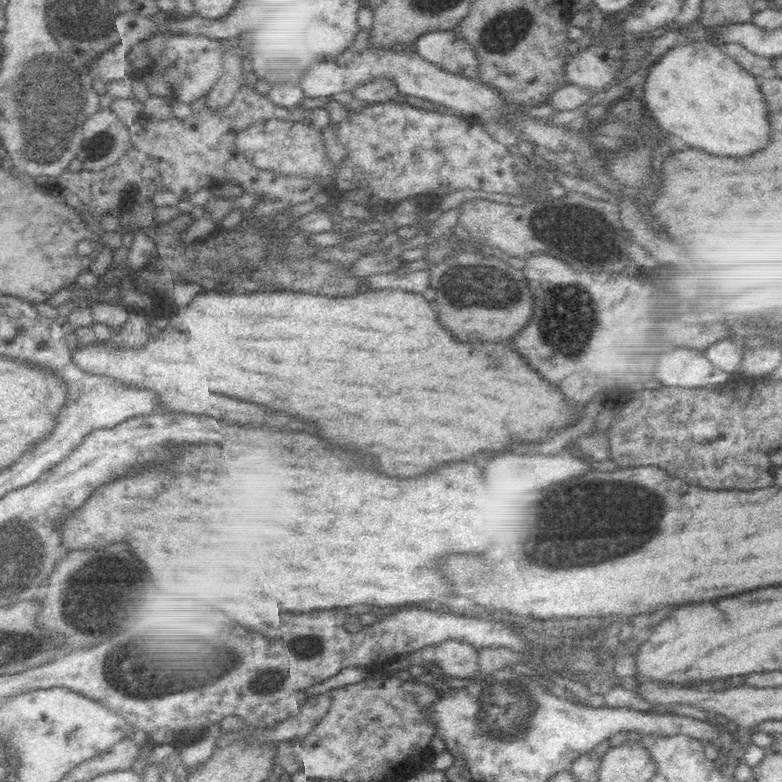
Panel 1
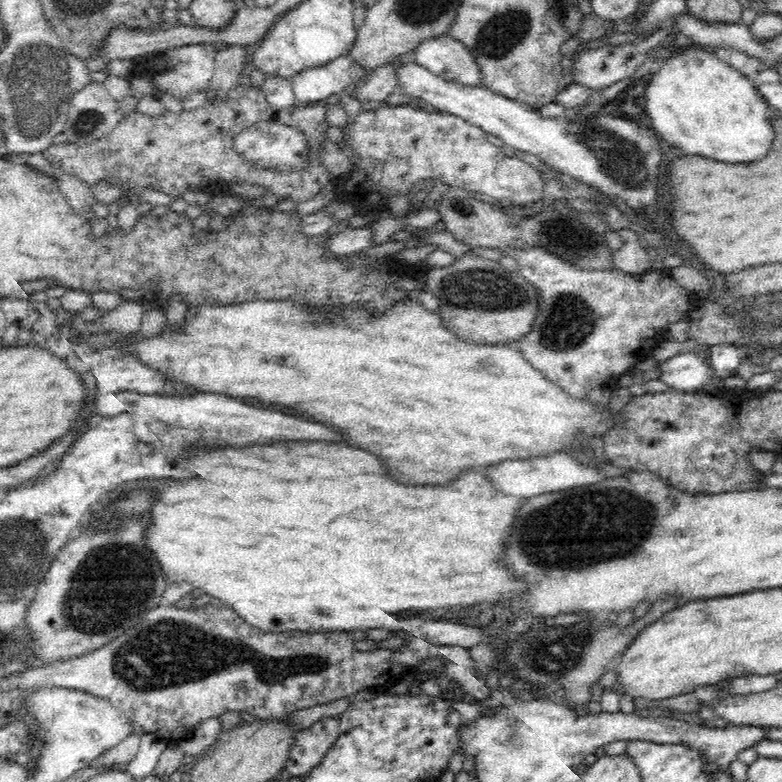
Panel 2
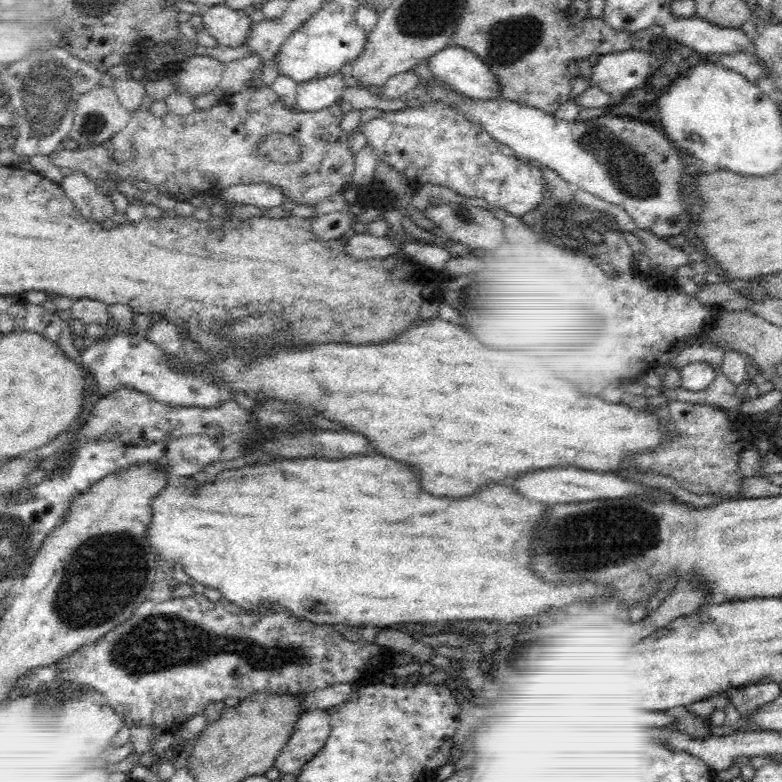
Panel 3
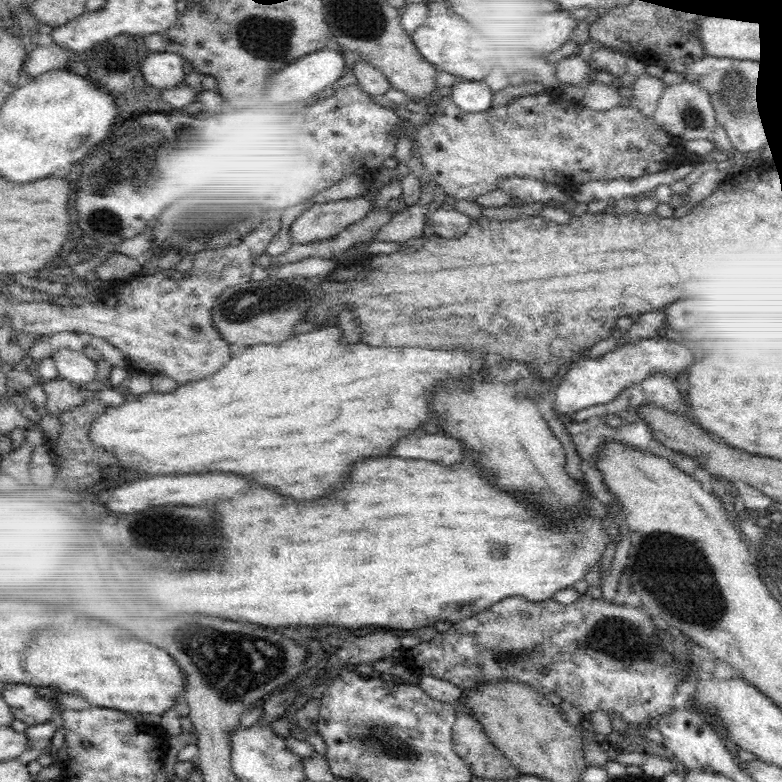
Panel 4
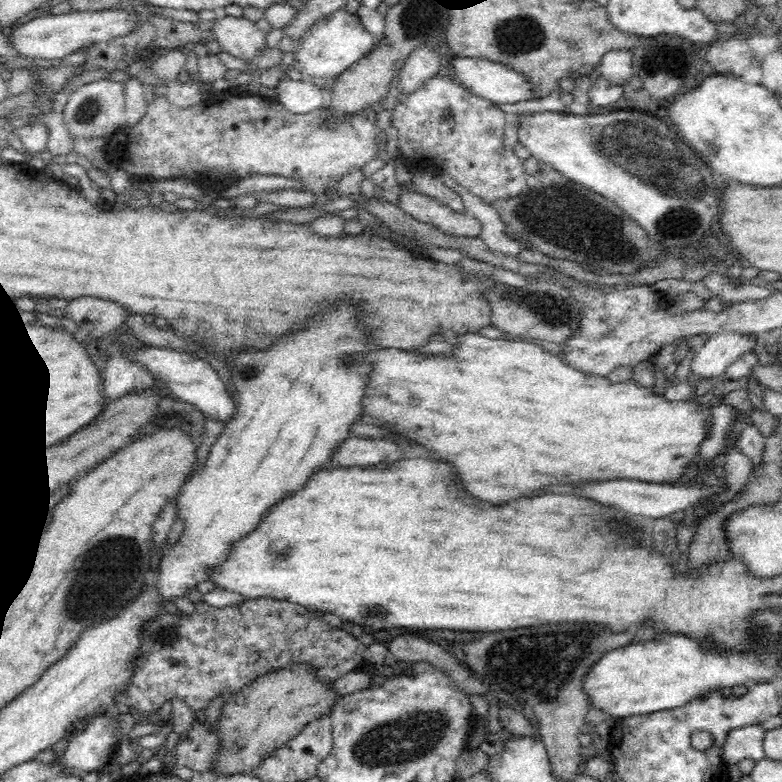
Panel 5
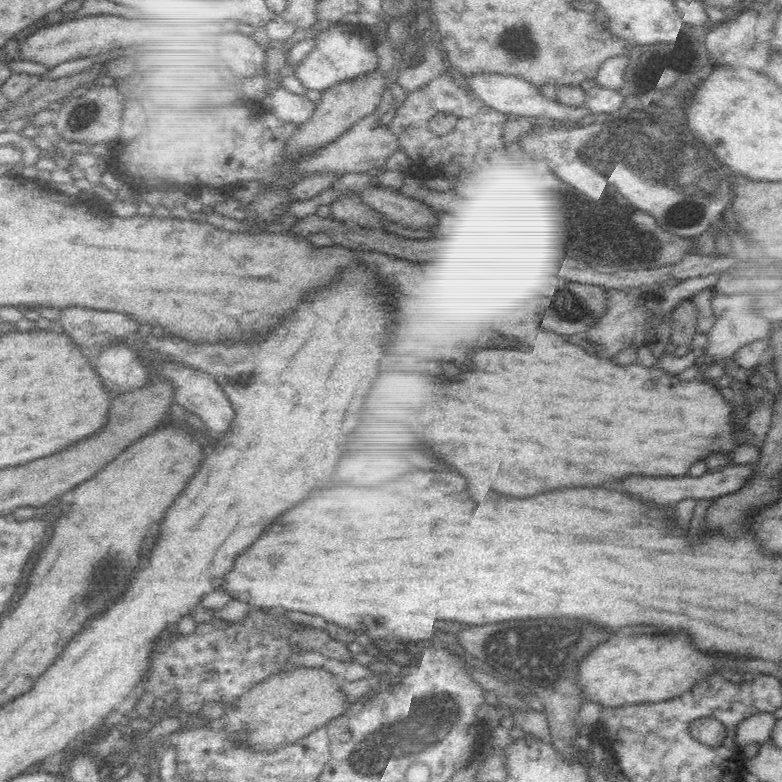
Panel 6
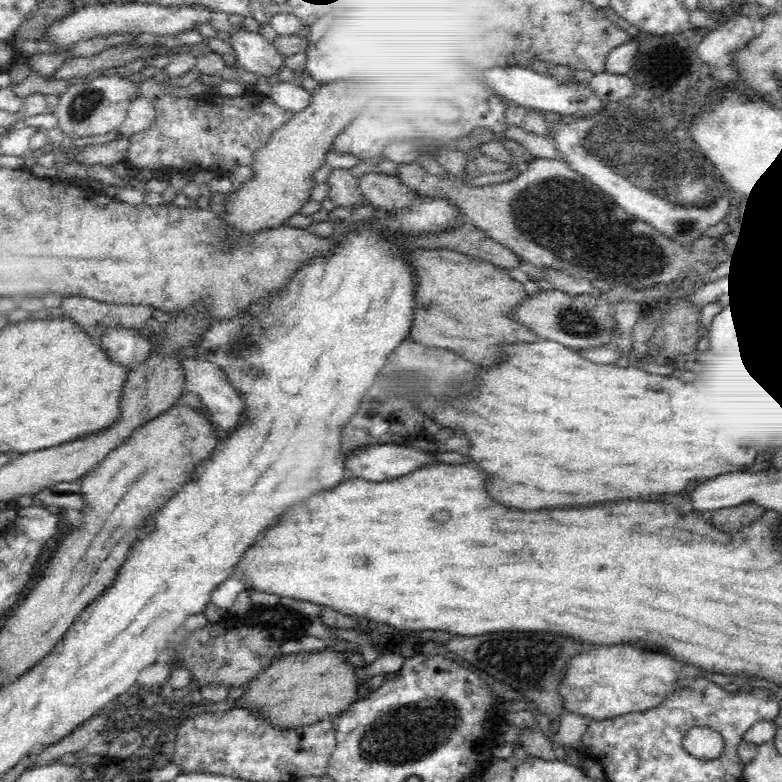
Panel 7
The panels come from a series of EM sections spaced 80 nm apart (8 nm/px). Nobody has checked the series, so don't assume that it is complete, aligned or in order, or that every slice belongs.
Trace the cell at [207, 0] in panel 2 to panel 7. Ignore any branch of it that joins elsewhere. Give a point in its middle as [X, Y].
[252, 51]

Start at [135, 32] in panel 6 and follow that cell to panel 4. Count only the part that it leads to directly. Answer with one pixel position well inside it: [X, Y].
[731, 36]

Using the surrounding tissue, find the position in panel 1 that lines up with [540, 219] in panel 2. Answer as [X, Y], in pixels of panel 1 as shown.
[546, 215]

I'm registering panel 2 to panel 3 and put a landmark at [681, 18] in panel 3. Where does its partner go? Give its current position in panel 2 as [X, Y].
[672, 10]

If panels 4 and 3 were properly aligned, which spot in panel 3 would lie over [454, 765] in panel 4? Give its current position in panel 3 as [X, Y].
[327, 765]

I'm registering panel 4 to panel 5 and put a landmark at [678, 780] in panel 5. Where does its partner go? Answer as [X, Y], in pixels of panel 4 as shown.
[103, 780]

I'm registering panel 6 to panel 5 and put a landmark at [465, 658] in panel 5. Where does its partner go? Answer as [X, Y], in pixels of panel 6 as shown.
[469, 648]

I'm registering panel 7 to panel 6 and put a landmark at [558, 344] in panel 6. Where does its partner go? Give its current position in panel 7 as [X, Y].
[554, 354]

